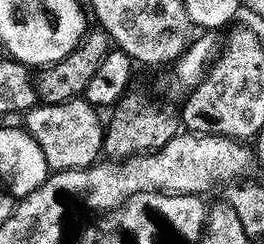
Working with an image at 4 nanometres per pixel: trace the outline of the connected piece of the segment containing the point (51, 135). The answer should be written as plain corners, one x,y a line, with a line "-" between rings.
78,97
53,106
38,105
24,115
23,124
41,146
52,171
82,170
95,164
104,151
107,128
100,116
84,97

